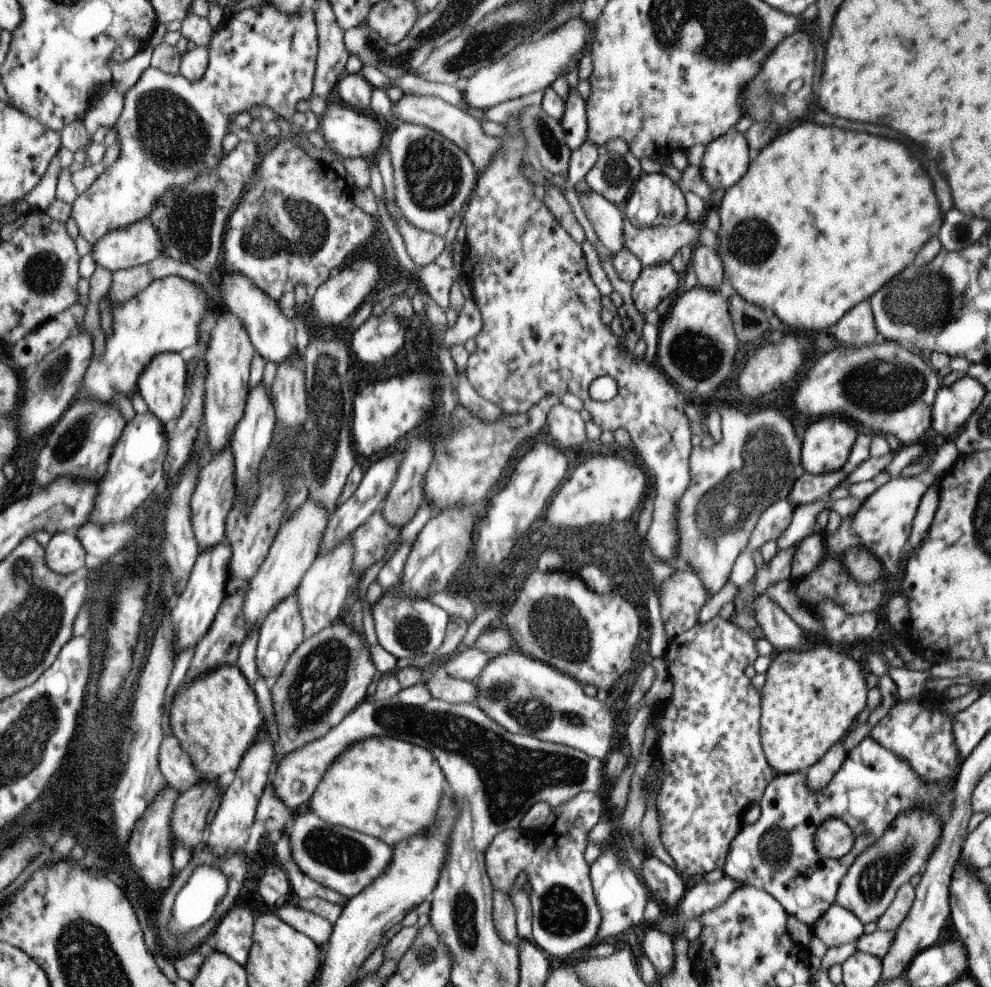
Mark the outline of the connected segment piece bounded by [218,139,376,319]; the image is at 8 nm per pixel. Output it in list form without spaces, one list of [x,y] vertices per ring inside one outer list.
[[[279,140],[271,152],[259,158],[256,164],[252,178],[245,186],[244,192],[241,194],[238,203],[233,207],[231,212],[228,213],[226,220],[226,227],[224,228],[224,236],[222,237],[222,250],[219,268],[223,273],[239,273],[247,277],[256,287],[259,287],[277,306],[283,311],[283,314],[288,319],[295,317],[295,306],[293,301],[293,288],[297,284],[305,284],[307,299],[312,297],[315,289],[327,280],[331,270],[336,270],[338,266],[343,267],[343,262],[349,258],[349,254],[353,254],[357,248],[361,248],[369,236],[376,229],[374,218],[364,213],[352,200],[352,188],[345,183],[342,172],[334,165],[327,165],[313,159],[301,149],[301,147],[294,146],[291,141]]]

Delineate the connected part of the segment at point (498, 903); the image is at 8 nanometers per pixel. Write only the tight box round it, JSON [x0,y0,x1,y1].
[492,891,516,944]

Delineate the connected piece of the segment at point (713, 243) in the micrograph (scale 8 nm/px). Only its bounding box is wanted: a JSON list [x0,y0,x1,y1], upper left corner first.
[622,216,719,268]

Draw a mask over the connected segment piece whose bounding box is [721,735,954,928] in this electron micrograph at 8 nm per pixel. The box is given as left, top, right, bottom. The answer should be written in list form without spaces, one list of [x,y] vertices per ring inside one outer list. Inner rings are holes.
[[[869,735],[847,752],[839,770],[819,792],[811,792],[806,787],[805,774],[806,772],[799,771],[786,775],[775,774],[767,783],[758,802],[759,817],[750,825],[742,825],[731,842],[731,848],[727,851],[721,869],[723,877],[736,881],[739,886],[747,885],[764,890],[788,915],[795,916],[799,922],[811,928],[834,903],[839,881],[845,876],[853,861],[887,830],[897,815],[921,805],[925,806],[928,813],[934,813],[938,817],[941,826],[946,823],[954,807],[954,780],[949,779],[946,783],[934,785],[923,782],[905,760],[877,744]],[[835,818],[842,820],[851,829],[854,839],[850,851],[838,859],[826,859],[817,853],[809,855],[809,822],[813,826],[818,826],[824,820]]]

